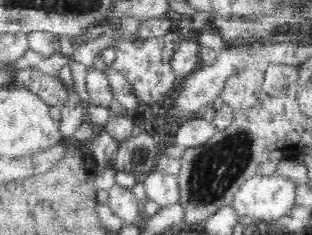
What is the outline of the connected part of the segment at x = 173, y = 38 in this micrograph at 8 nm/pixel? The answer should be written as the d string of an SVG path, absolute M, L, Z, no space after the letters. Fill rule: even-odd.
M167 33L159 37L150 36L148 39L130 37L120 39L110 45L102 52L106 66L121 72L130 82L132 92L141 100L142 103L166 102L162 96L172 96L175 92L170 92L172 88L177 90L178 76L172 70L170 60L174 54L174 48L180 42L180 35Z

